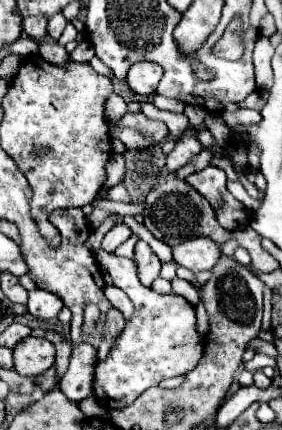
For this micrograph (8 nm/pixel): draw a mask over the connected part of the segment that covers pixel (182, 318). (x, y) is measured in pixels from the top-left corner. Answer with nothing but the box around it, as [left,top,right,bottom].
[94,248,204,408]

